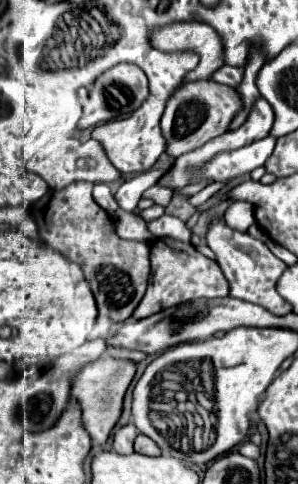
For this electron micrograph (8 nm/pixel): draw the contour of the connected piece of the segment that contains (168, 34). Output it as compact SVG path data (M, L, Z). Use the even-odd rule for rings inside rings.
M200 21L170 23L168 27L158 27L150 33L150 45L164 53L192 51L200 55L198 69L190 71L184 81L202 81L210 79L222 63L222 41L218 33Z

